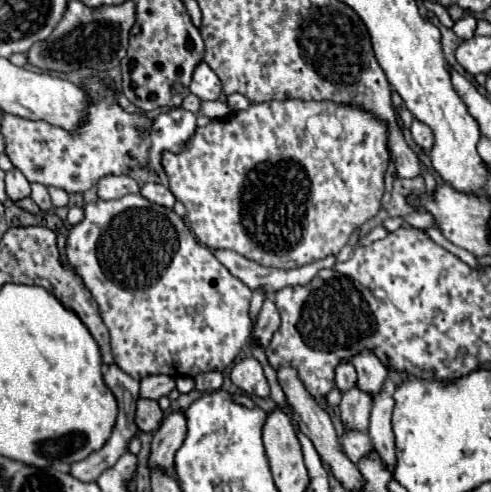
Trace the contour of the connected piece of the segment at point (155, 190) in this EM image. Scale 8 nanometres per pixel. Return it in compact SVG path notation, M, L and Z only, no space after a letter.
M155 182L145 184L141 188L141 196L147 198L149 202L153 202L153 204L159 204L159 206L165 206L165 208L173 208L173 204L175 204L175 196L171 194L171 190L167 186L155 184Z

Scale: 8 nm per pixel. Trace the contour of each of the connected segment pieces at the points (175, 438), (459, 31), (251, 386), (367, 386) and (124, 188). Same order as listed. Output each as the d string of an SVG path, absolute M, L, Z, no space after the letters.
M171 412L159 426L151 442L149 466L161 466L173 474L173 458L187 436L187 418L183 412Z
M465 14L461 20L457 20L455 22L455 26L453 26L453 32L459 36L459 38L463 38L463 40L467 40L467 38L471 38L473 36L473 32L475 32L475 18L471 16L471 14Z
M245 356L233 366L231 382L249 396L269 396L269 382L263 374L263 368L251 356Z
M359 352L351 358L351 364L355 366L359 376L359 388L371 396L377 394L387 376L387 368L383 368L375 352Z
M127 174L127 176L105 176L97 184L99 198L101 200L115 200L125 194L139 194L139 184Z

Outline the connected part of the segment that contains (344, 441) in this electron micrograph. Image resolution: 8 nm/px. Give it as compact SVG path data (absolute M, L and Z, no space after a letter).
M345 430L345 434L341 436L341 450L343 454L355 464L359 458L363 458L369 450L371 450L371 440L365 432L351 432Z

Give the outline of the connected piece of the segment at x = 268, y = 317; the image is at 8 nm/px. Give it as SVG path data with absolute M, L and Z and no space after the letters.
M265 298L263 308L259 312L259 318L257 318L257 324L253 328L253 336L263 346L267 346L277 328L279 328L279 310L275 308L275 302L271 298Z

